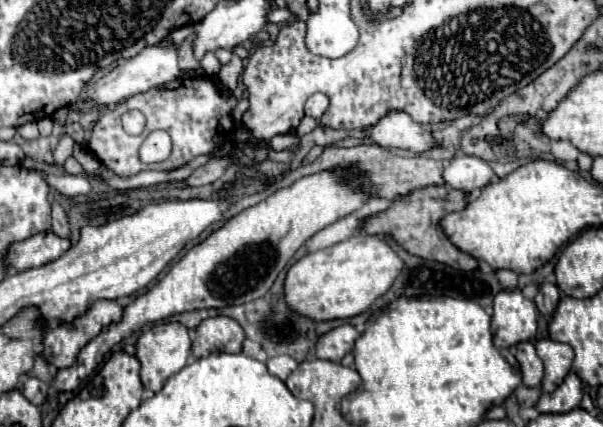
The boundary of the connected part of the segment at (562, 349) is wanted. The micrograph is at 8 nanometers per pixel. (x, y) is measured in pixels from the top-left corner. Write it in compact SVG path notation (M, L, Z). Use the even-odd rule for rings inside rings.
M539 340L535 344L537 356L541 356L545 366L545 376L541 382L543 392L553 392L561 384L561 380L571 370L573 362L573 348L569 344L561 344L555 340Z

